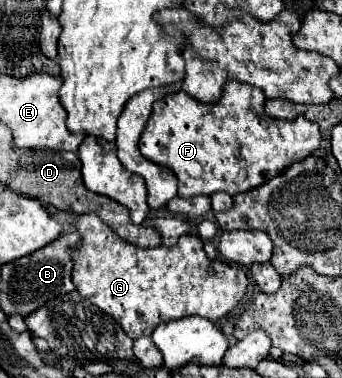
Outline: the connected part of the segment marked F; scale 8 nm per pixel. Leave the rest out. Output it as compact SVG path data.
M228 82L224 94L214 104L202 104L190 98L184 90L176 94L168 94L166 98L154 102L152 114L148 118L144 130L144 142L140 138L140 152L154 164L170 168L178 178L178 194L182 198L198 196L198 194L214 194L226 192L230 196L248 192L266 184L278 172L286 170L294 162L302 162L304 158L312 156L320 146L320 130L316 122L298 116L294 122L288 120L274 120L264 112L266 96L262 90L254 86L244 86L240 82Z

